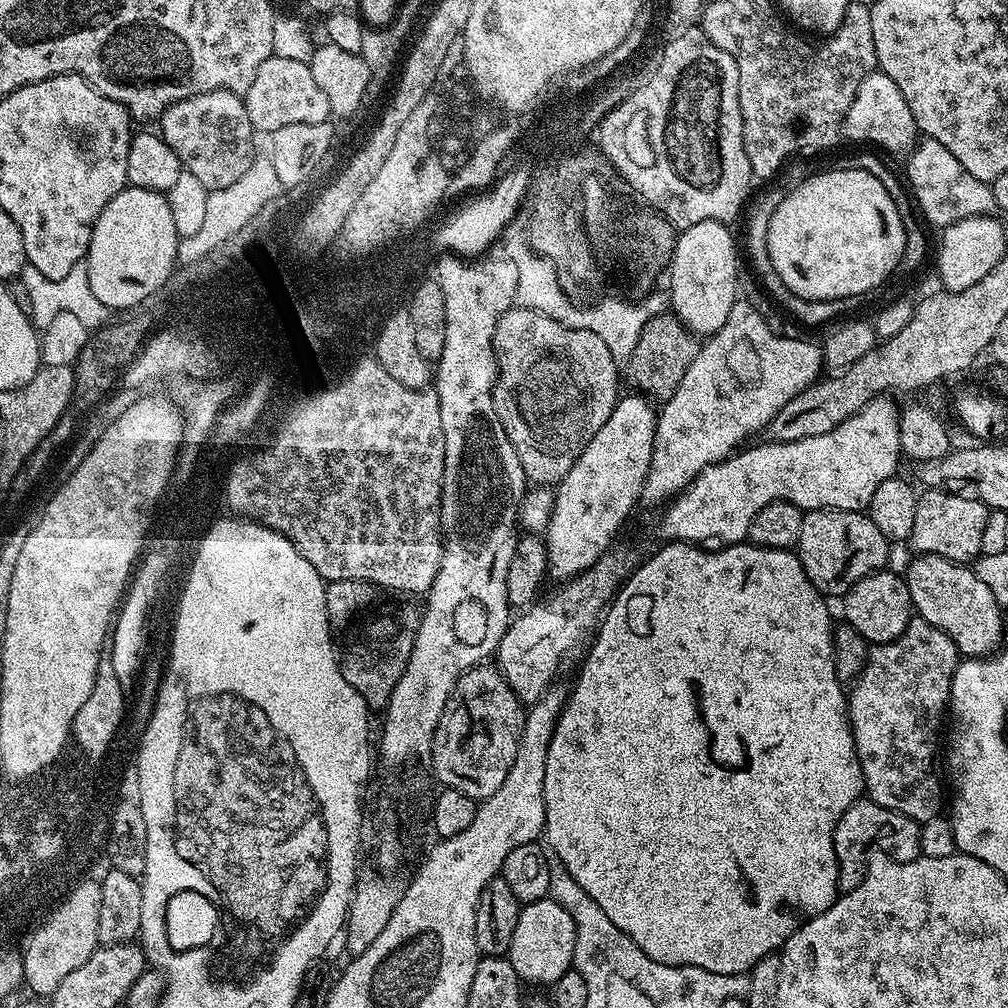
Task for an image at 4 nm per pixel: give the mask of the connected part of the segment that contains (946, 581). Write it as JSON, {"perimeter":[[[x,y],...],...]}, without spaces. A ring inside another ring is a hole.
{"perimeter":[[[941,556],[915,557],[916,561],[906,571],[908,589],[912,599],[912,607],[915,615],[921,620],[930,622],[932,626],[938,626],[956,644],[961,657],[983,658],[999,649],[1004,636],[1004,616],[1002,605],[990,594],[990,586],[978,578],[978,574],[967,563],[956,564],[953,560],[947,560]]]}

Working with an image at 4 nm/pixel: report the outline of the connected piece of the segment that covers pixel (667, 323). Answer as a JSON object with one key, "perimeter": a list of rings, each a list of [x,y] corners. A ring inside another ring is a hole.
{"perimeter":[[[670,312],[652,317],[644,326],[642,334],[634,348],[632,354],[627,357],[626,364],[628,364],[628,376],[626,372],[626,380],[635,387],[635,391],[643,395],[655,398],[657,401],[663,402],[673,396],[674,390],[678,388],[682,377],[689,369],[689,364],[697,356],[697,350],[700,342],[696,334],[689,331],[687,327],[677,317]]]}

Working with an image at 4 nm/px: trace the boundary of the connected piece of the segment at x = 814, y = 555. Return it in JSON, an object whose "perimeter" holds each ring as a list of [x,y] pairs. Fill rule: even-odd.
{"perimeter":[[[814,508],[804,512],[798,555],[810,582],[825,597],[843,598],[862,578],[881,571],[890,542],[864,512]]]}

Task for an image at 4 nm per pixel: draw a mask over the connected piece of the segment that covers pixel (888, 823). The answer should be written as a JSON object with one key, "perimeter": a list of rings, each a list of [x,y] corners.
{"perimeter":[[[861,798],[849,806],[846,814],[836,823],[834,834],[834,854],[838,866],[838,888],[841,893],[854,890],[864,880],[866,860],[864,855],[868,847],[876,843],[881,848],[883,855],[898,863],[910,862],[921,855],[920,851],[920,824],[909,816],[890,810],[886,806],[878,806],[874,801]]]}

